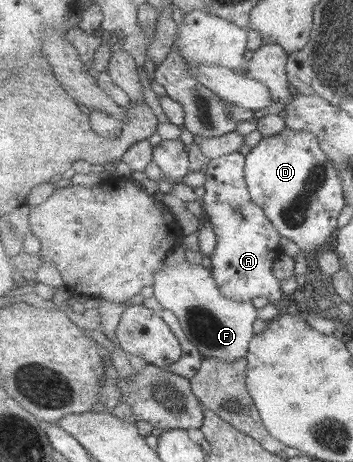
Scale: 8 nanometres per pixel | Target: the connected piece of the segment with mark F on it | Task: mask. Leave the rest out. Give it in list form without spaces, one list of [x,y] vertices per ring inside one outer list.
[[[188,261],[177,264],[164,264],[156,272],[154,296],[166,310],[173,311],[183,331],[202,356],[219,359],[224,363],[233,363],[238,359],[247,358],[254,335],[256,307],[250,300],[232,300],[226,298],[212,269],[206,269],[201,264]]]

